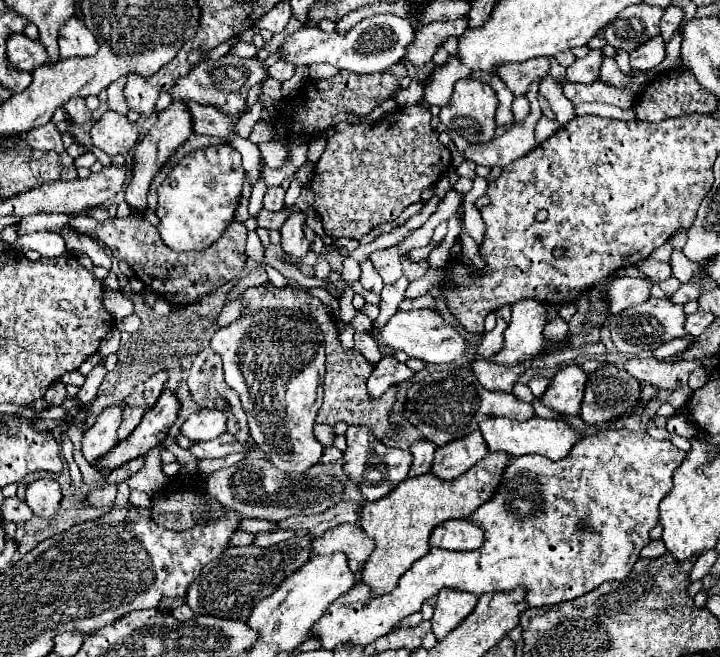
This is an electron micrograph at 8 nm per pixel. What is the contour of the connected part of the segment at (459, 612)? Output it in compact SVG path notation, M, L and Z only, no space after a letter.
M449 587L445 591L439 591L435 601L435 613L431 619L435 637L441 641L449 631L453 631L475 609L475 603L475 593L453 591Z

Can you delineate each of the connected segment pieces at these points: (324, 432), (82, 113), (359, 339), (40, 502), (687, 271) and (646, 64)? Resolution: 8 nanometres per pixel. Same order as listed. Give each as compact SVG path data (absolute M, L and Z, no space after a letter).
M315 425L315 435L323 443L323 447L331 447L335 439L335 431L331 425Z
M71 99L69 103L63 105L65 111L71 115L73 123L85 123L91 119L91 111L85 105L85 99Z
M356 331L354 335L354 346L363 353L363 356L369 361L369 363L376 365L379 362L380 358L376 355L377 344L368 333Z
M51 477L37 479L27 485L27 505L39 517L55 517L61 503L59 483Z
M673 249L673 257L671 257L671 267L673 267L673 277L677 277L679 281L689 281L693 273L697 273L697 263L685 259L681 249Z
M661 37L649 39L649 43L633 49L629 57L633 71L651 71L665 59L665 41Z

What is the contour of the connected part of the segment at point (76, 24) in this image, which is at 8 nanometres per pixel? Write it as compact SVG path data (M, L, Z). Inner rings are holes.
M71 17L59 31L59 53L63 59L95 55L97 39L77 17Z

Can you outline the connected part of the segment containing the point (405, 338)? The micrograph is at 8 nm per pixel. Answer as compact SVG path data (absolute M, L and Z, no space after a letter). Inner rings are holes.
M413 309L407 313L397 311L387 323L387 337L385 337L385 329L381 329L379 333L373 331L373 335L375 335L375 341L387 343L395 351L401 349L409 357L417 357L427 363L453 363L469 355L467 343L461 337L461 333L453 325L449 325L435 309Z

